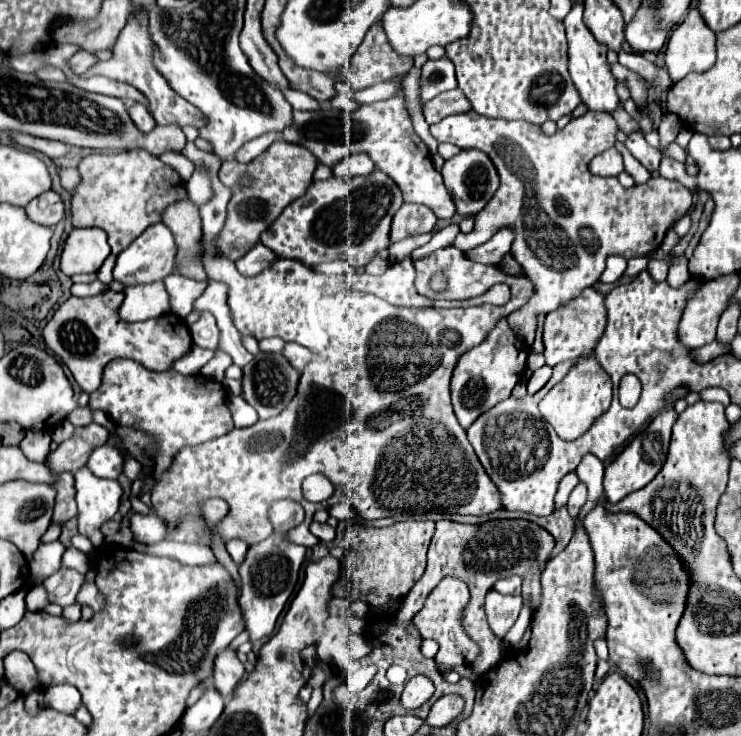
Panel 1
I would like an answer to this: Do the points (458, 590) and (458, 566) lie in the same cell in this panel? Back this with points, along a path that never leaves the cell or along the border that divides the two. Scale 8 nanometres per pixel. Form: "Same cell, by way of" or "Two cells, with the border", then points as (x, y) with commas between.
Two cells, with the border (423, 608), (426, 599), (442, 579), (446, 577), (461, 579), (468, 585), (470, 590), (470, 602), (466, 605), (462, 615), (464, 630)

